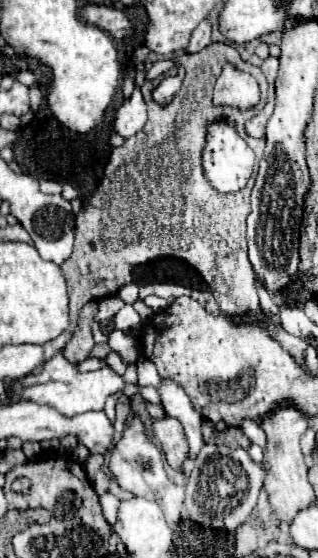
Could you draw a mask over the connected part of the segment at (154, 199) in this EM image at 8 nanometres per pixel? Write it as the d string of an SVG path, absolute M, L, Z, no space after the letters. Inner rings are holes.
M213 42L195 54L175 56L173 64L175 68L165 72L165 76L175 76L177 68L183 66L183 86L169 104L157 104L153 100L157 82L147 82L141 86L149 120L143 130L125 140L121 148L113 148L99 188L89 196L85 208L77 214L75 250L61 264L69 290L71 326L59 336L61 340L57 338L53 340L55 344L45 344L45 360L53 358L53 354L61 350L61 344L71 338L81 306L91 300L117 294L125 284L133 281L133 266L159 256L177 256L189 262L209 284L219 304L219 312L225 314L229 322L255 322L247 316L247 312L253 312L255 318L261 318L263 314L255 286L255 272L247 258L245 238L245 218L249 214L253 180L249 180L243 190L233 194L215 192L203 176L201 150L205 148L209 122L215 122L215 118L227 118L239 132L243 132L243 124L265 106L267 80L257 66L241 60L239 52L223 42ZM225 62L233 62L251 72L261 84L261 102L255 108L233 110L211 106L213 84Z

